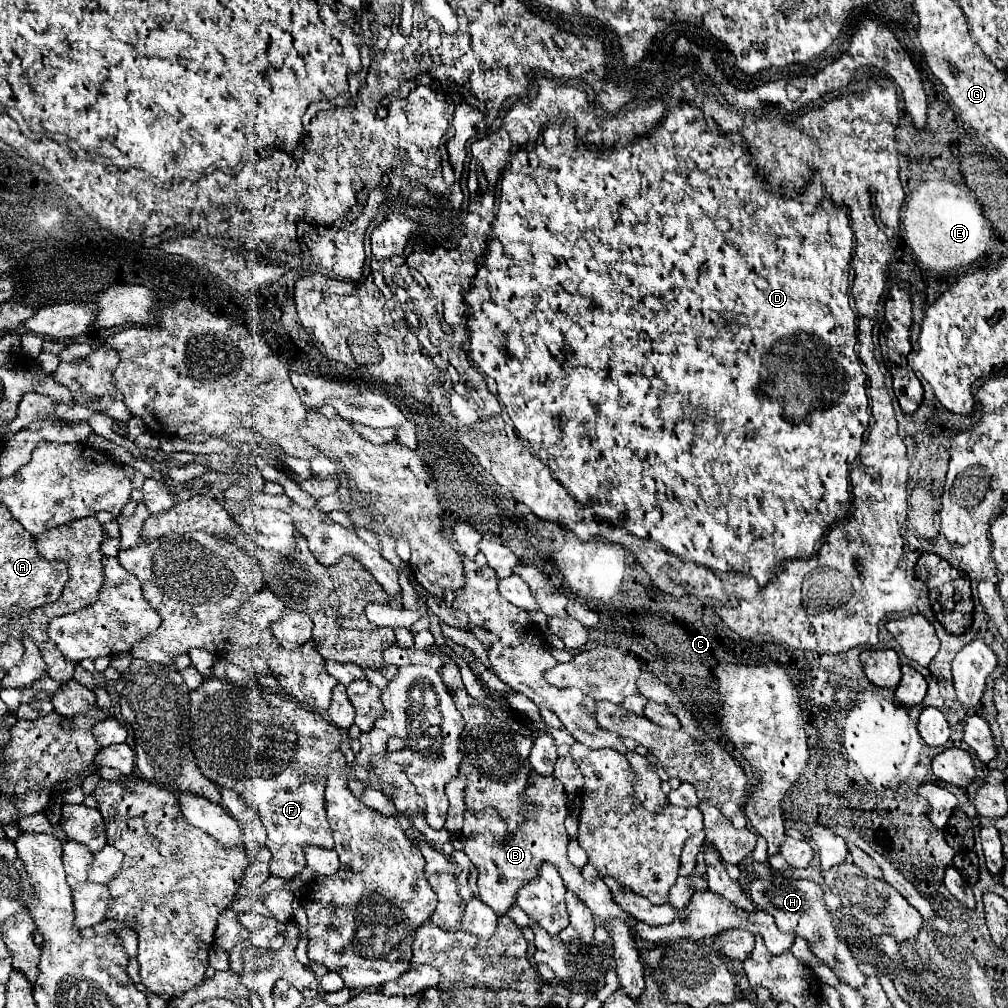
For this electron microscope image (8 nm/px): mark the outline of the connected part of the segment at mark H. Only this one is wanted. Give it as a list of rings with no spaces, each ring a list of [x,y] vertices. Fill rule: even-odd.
[[[783,877],[755,879],[751,883],[751,899],[755,901],[755,905],[761,911],[767,911],[775,917],[775,923],[777,923],[779,931],[795,933],[795,935],[801,935],[803,939],[807,939],[811,953],[819,961],[827,963],[841,983],[845,983],[853,989],[861,989],[865,985],[867,977],[859,971],[857,961],[855,961],[849,945],[837,935],[831,913],[829,913],[829,907],[823,901],[823,889],[817,883],[805,881],[805,879],[787,881]]]

